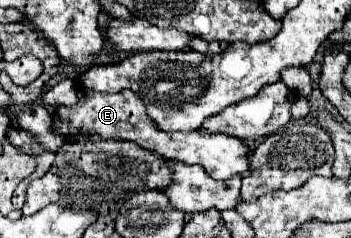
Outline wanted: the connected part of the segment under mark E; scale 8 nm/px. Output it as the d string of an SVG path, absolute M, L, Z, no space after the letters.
M79 89L77 97L79 97L77 105L59 107L55 111L53 127L59 135L87 133L87 135L97 135L103 139L131 141L165 159L173 159L185 165L201 165L215 179L229 179L233 175L245 177L249 173L249 161L247 161L249 147L243 145L241 139L225 135L225 133L205 133L205 131L167 133L167 131L161 131L157 123L147 115L141 99L129 89L113 93L113 95L97 93L91 89Z

